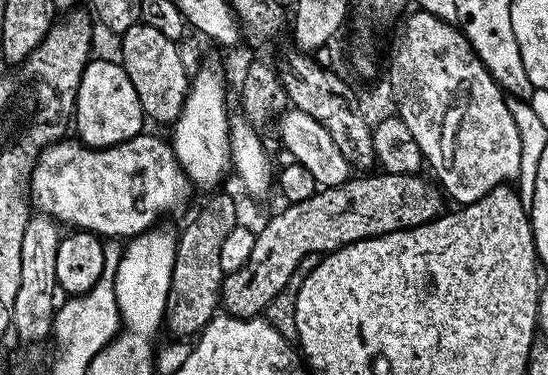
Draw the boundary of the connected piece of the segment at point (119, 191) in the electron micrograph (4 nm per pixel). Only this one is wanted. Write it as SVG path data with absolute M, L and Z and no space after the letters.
M142 131L137 137L126 139L108 149L92 149L81 145L79 140L61 139L53 145L47 145L36 160L30 182L30 197L41 214L47 215L68 227L80 231L95 233L104 239L131 239L139 233L145 233L157 224L163 213L168 213L180 197L190 190L188 176L176 162L171 144L160 137L151 137L148 131Z

